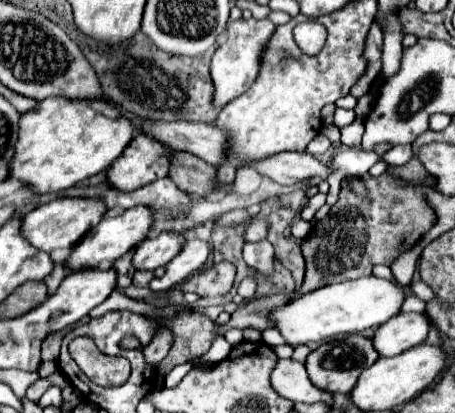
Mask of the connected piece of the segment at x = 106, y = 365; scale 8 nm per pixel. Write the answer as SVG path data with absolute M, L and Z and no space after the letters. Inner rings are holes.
M74 339L70 343L70 355L84 373L102 387L124 384L131 372L128 360L102 355L92 339Z

